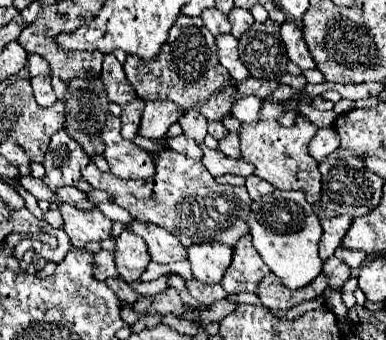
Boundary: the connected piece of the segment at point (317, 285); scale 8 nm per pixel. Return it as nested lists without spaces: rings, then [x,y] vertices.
[[[268,274],[260,280],[256,294],[264,308],[290,310],[292,306],[298,306],[306,300],[314,300],[316,296],[324,292],[324,288],[326,288],[324,274],[320,274],[316,280],[312,280],[306,288],[300,288],[300,290],[288,290],[286,286],[282,286],[282,282],[274,274]]]

